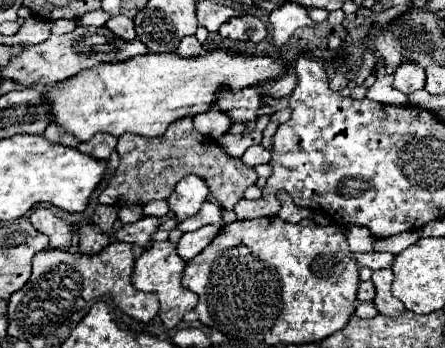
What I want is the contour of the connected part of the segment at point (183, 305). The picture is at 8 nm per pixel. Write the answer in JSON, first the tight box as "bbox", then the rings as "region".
{"bbox":[134,242,198,328],"region":[[[154,242],[148,250],[144,250],[138,258],[136,258],[136,268],[134,268],[134,286],[138,290],[144,292],[154,292],[160,300],[160,314],[162,314],[162,322],[166,324],[166,328],[174,328],[180,324],[180,320],[184,318],[186,312],[194,310],[194,306],[198,304],[198,296],[186,288],[182,288],[180,280],[182,280],[182,272],[186,268],[186,260],[178,256],[176,252],[176,244],[172,242]]]}

